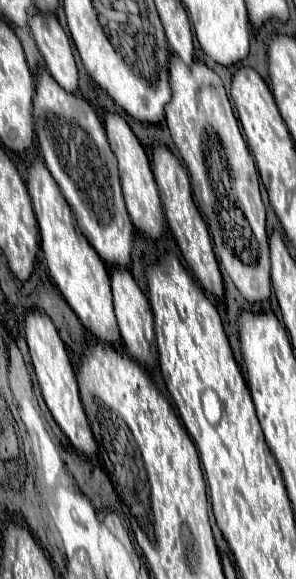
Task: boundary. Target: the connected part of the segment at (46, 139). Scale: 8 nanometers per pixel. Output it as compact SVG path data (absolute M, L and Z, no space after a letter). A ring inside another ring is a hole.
M41 71L33 99L33 121L41 157L71 205L83 235L105 263L127 267L133 247L133 223L123 201L117 161L95 109L79 93L67 93L47 71Z

